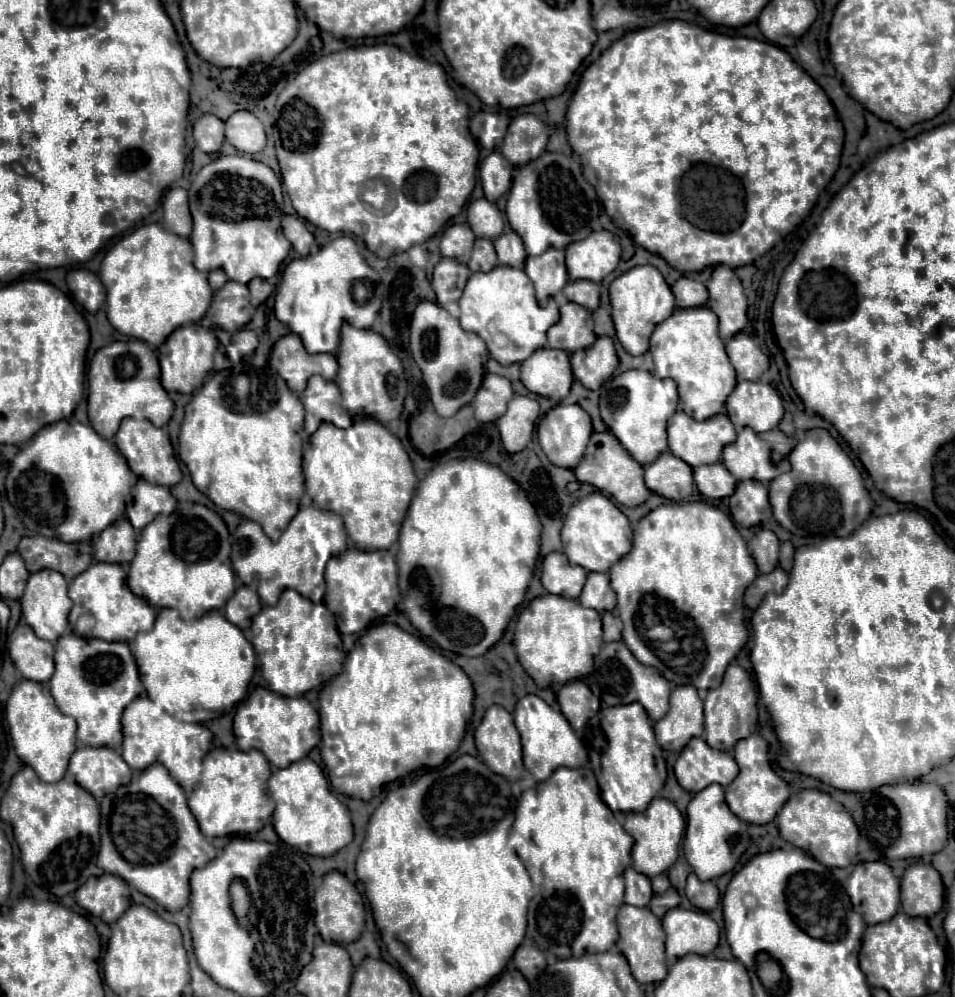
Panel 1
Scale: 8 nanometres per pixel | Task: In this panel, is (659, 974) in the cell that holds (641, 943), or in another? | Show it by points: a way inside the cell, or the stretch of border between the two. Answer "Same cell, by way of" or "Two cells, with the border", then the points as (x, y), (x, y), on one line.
Same cell, by way of (651, 958)

